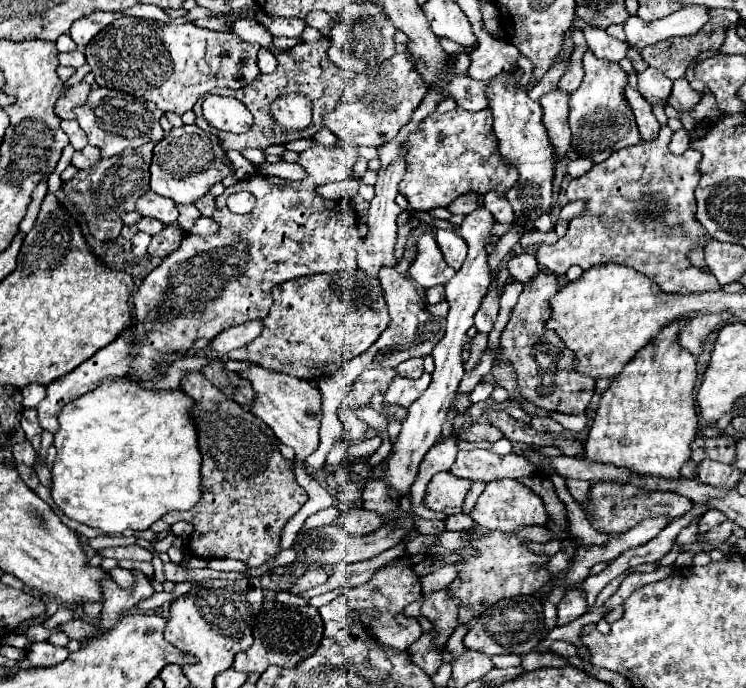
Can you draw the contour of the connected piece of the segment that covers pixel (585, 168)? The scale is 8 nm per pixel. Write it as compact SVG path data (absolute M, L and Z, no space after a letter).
M577 158L577 160L573 160L573 162L567 166L567 174L569 174L571 178L579 178L579 176L587 174L587 172L591 170L591 166L593 166L593 162L591 162L589 158Z

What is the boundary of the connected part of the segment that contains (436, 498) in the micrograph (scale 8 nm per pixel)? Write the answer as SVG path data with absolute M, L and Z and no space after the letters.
M439 472L427 484L425 506L431 508L433 512L457 514L471 486L473 486L473 480L457 478L451 472Z

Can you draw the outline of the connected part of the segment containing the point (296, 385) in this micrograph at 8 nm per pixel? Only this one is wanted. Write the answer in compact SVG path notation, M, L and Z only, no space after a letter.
M251 366L241 372L253 386L257 398L251 406L251 412L261 418L279 438L281 444L295 450L297 460L303 460L317 450L319 446L319 424L321 424L321 394L317 388L311 388L307 380L299 380L289 374L261 370L259 366Z

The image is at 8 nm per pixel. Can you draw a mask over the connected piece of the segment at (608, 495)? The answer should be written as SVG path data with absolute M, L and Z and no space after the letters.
M597 482L589 488L589 500L579 504L591 522L591 526L605 534L623 534L631 528L639 526L647 518L665 516L669 522L681 518L693 508L693 502L689 498L683 498L679 494L665 494L665 492L647 492L643 488L637 488L633 484L617 484L617 482Z

